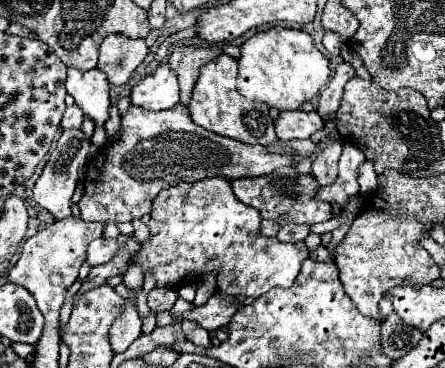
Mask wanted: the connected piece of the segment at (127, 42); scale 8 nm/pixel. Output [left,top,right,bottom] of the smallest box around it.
[99,35,147,85]

